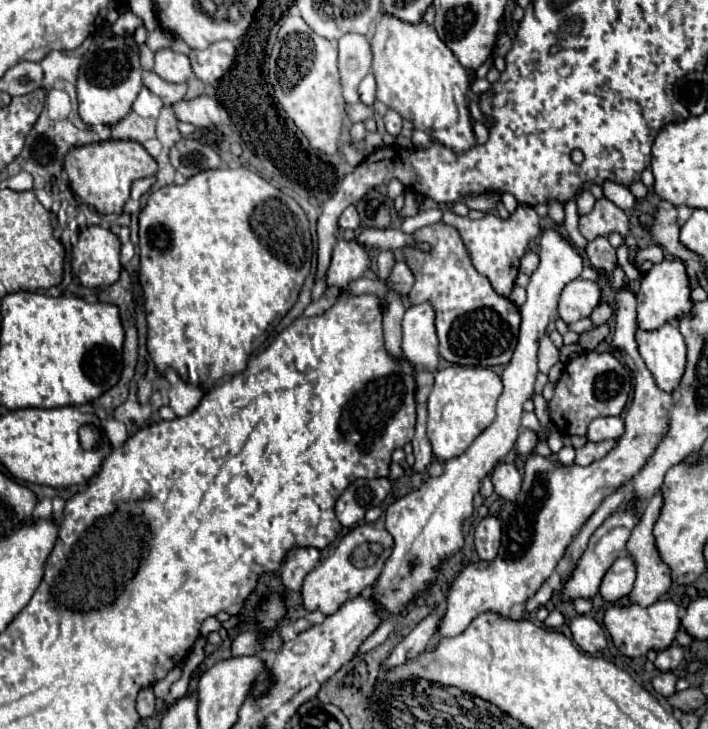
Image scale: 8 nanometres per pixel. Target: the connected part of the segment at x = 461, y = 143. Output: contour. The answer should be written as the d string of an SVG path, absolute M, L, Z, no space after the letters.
M382 12L378 16L376 32L370 38L370 46L372 46L372 56L374 56L372 74L376 76L376 88L378 88L376 98L380 102L384 102L388 108L394 108L396 112L400 112L402 118L408 118L414 124L414 128L428 132L438 142L442 142L444 146L448 146L456 152L464 152L476 144L476 138L472 132L472 118L470 118L468 104L466 104L466 92L470 86L468 72L458 62L454 52L438 38L432 24L426 24L424 20L410 24L406 20L400 20L392 14Z

